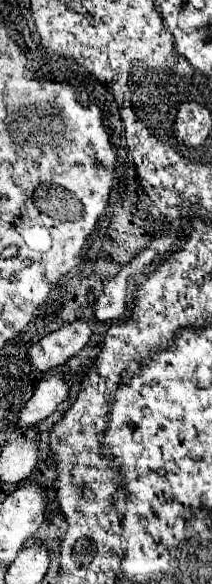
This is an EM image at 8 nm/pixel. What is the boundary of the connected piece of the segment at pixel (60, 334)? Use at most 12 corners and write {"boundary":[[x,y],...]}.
{"boundary":[[86,321],[42,337],[28,351],[38,373],[74,357],[90,339]]}

